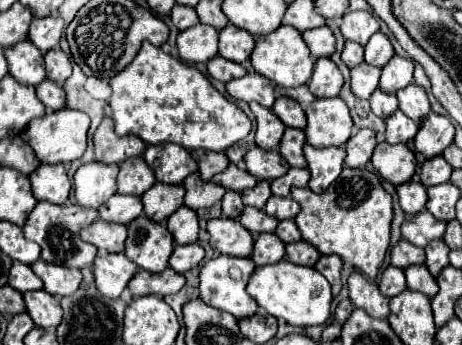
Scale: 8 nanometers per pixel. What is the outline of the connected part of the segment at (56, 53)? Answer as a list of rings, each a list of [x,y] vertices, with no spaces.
[[[51,50],[45,54],[45,68],[47,68],[47,78],[63,84],[71,76],[71,60],[63,50]]]

